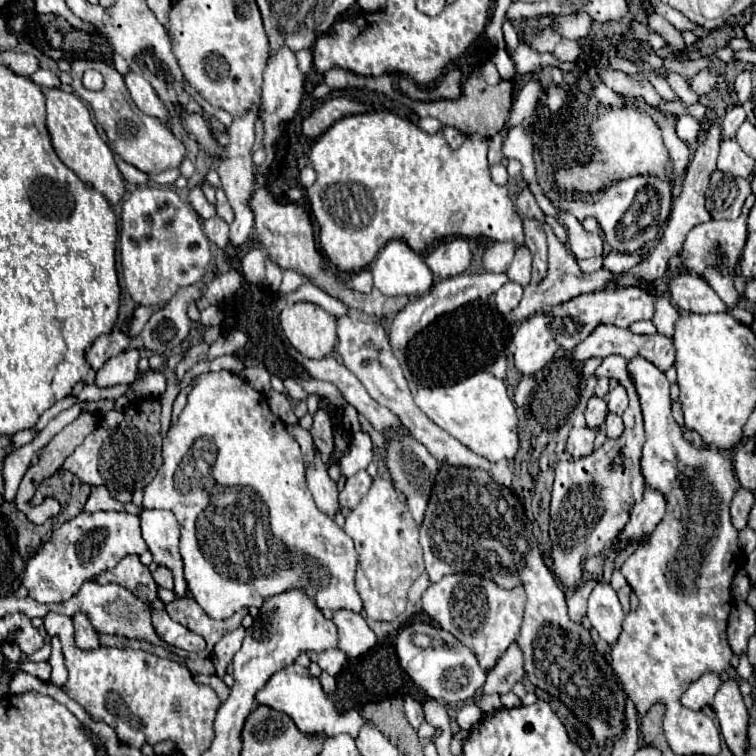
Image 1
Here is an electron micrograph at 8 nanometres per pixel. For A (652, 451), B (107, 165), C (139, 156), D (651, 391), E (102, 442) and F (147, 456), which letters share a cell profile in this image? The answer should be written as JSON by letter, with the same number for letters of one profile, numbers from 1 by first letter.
{"A":1,"B":2,"C":3,"D":1,"E":4,"F":4}

